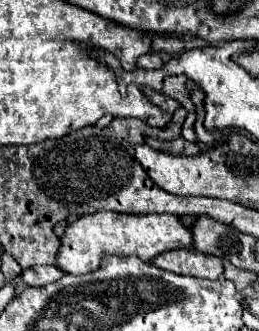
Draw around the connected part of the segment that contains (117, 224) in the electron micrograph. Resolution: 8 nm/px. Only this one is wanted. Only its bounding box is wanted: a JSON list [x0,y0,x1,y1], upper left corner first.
[55,212,193,274]

